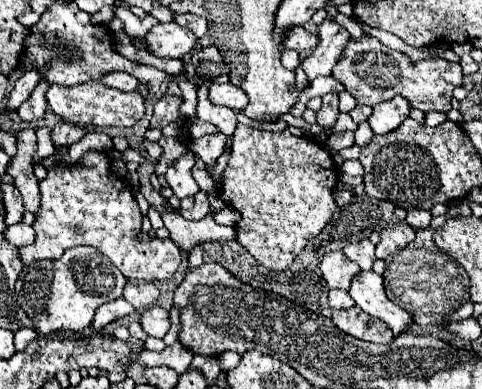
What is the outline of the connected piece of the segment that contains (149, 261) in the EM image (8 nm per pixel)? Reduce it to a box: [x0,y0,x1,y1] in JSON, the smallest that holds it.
[19,151,181,281]

